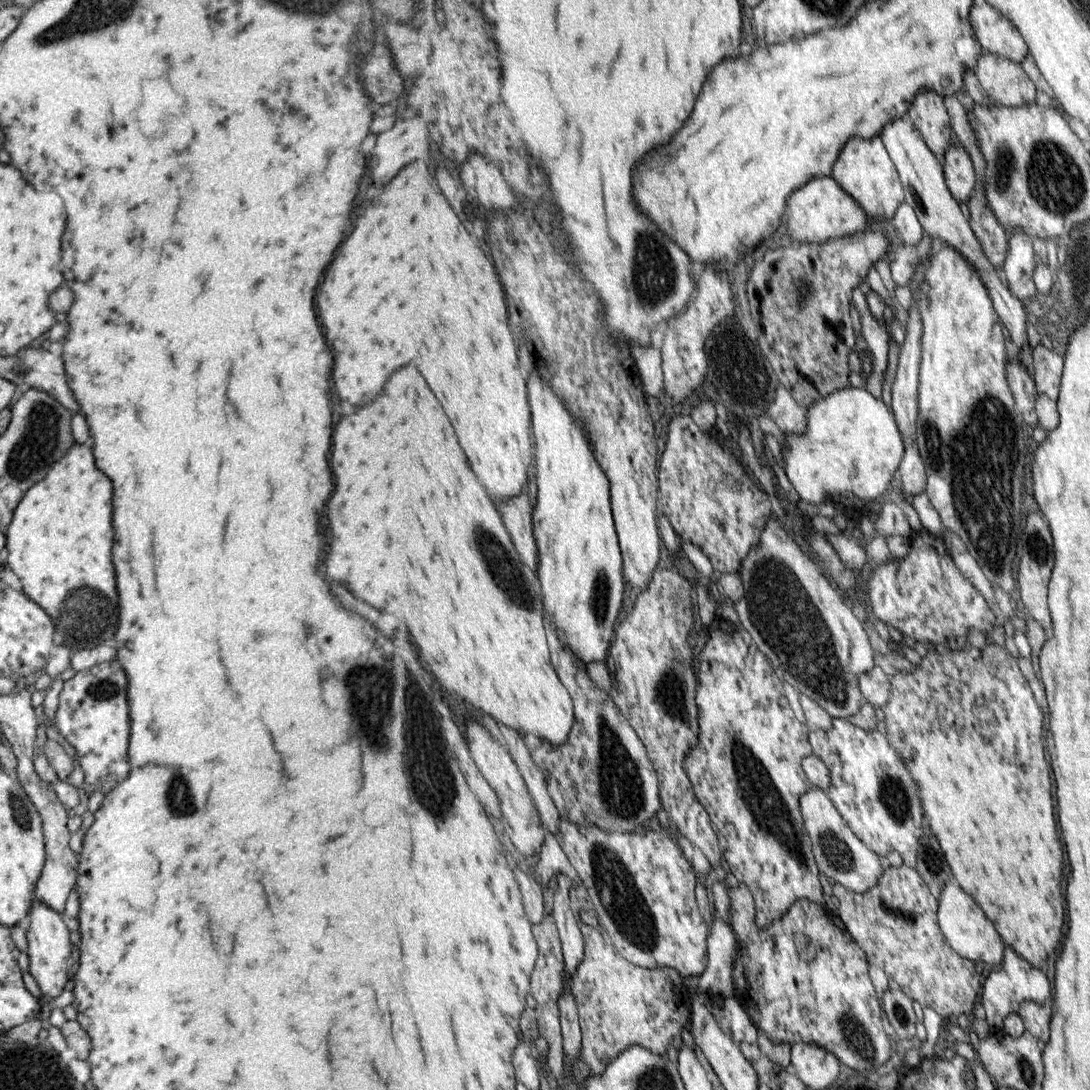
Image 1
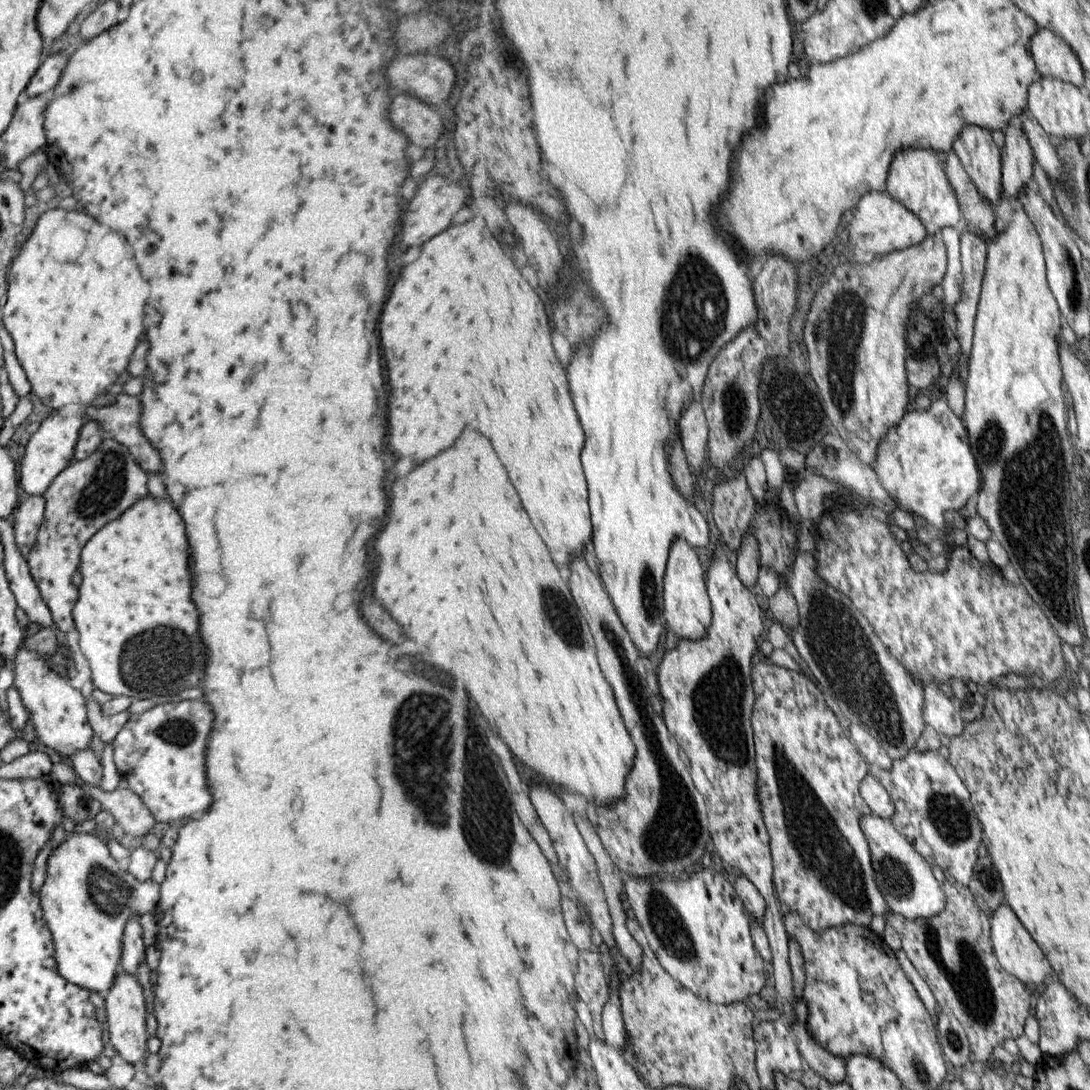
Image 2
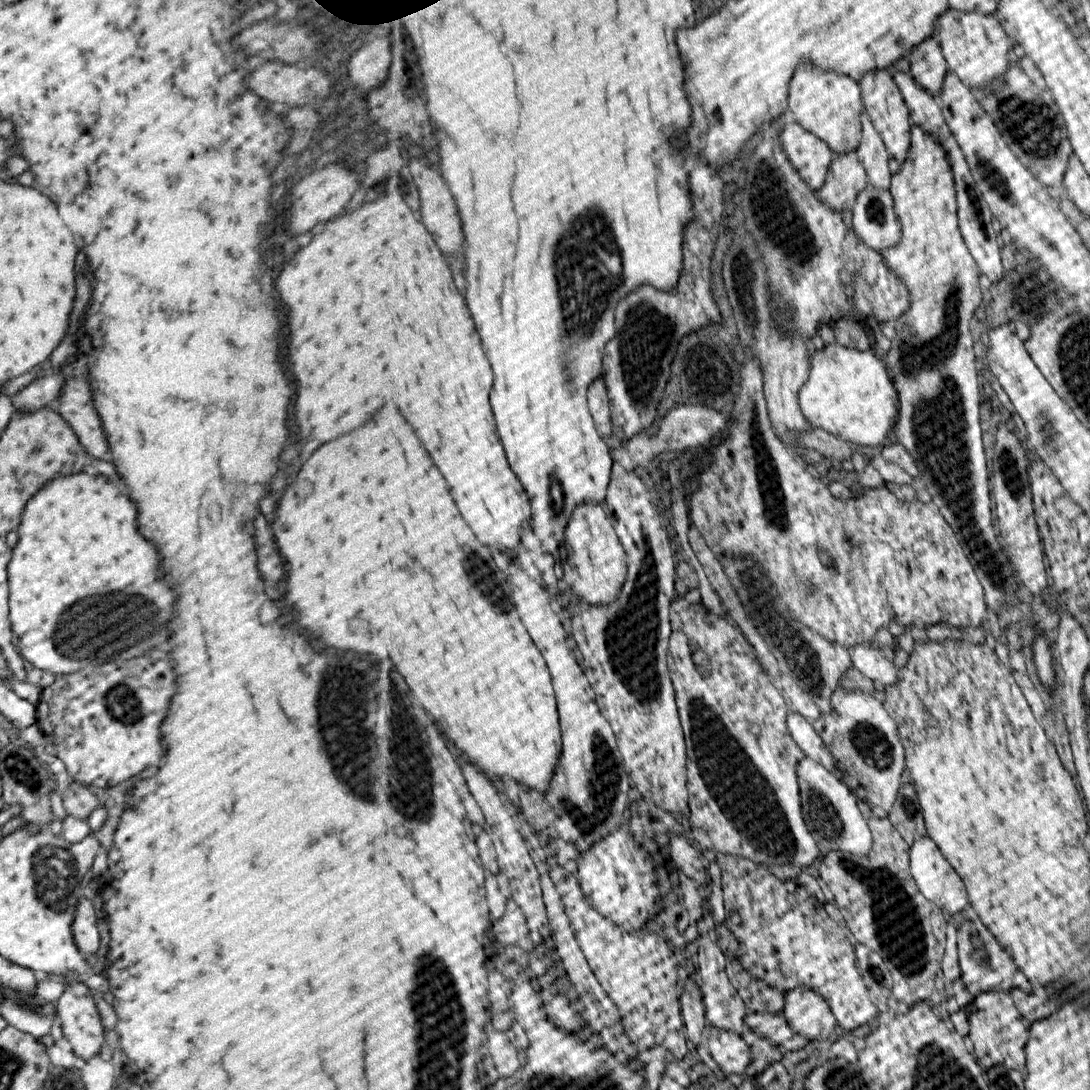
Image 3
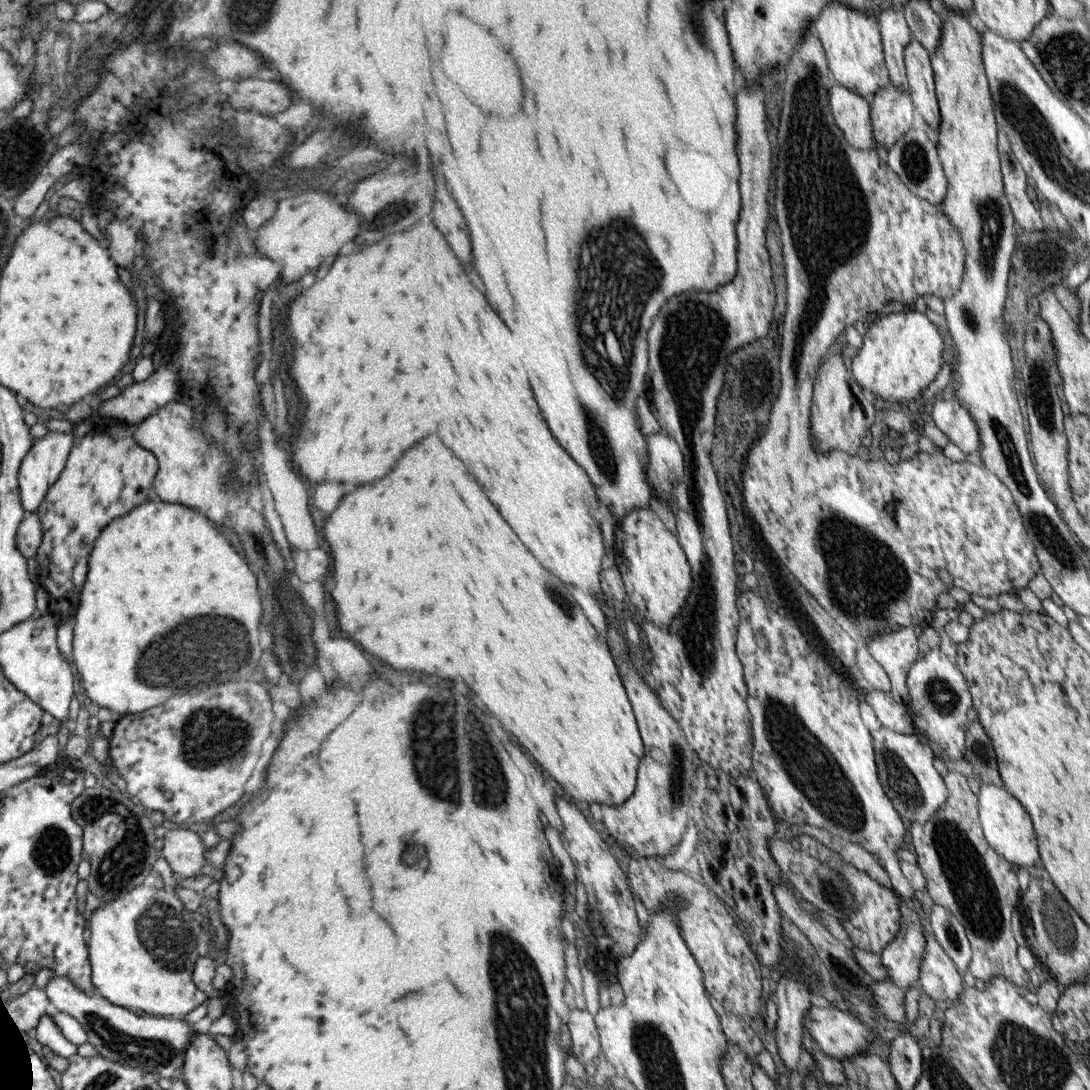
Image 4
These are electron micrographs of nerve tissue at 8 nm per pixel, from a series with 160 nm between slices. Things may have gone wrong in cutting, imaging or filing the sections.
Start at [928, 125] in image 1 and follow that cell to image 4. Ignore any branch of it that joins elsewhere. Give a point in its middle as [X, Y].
[920, 69]

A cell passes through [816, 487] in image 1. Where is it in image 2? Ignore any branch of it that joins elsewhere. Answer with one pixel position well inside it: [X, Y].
[927, 463]

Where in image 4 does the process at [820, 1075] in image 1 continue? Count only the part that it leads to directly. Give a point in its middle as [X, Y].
[903, 960]

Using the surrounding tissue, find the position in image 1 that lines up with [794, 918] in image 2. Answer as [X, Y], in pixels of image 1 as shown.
[734, 882]

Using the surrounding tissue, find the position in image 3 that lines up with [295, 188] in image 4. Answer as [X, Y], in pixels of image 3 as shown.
[270, 174]

